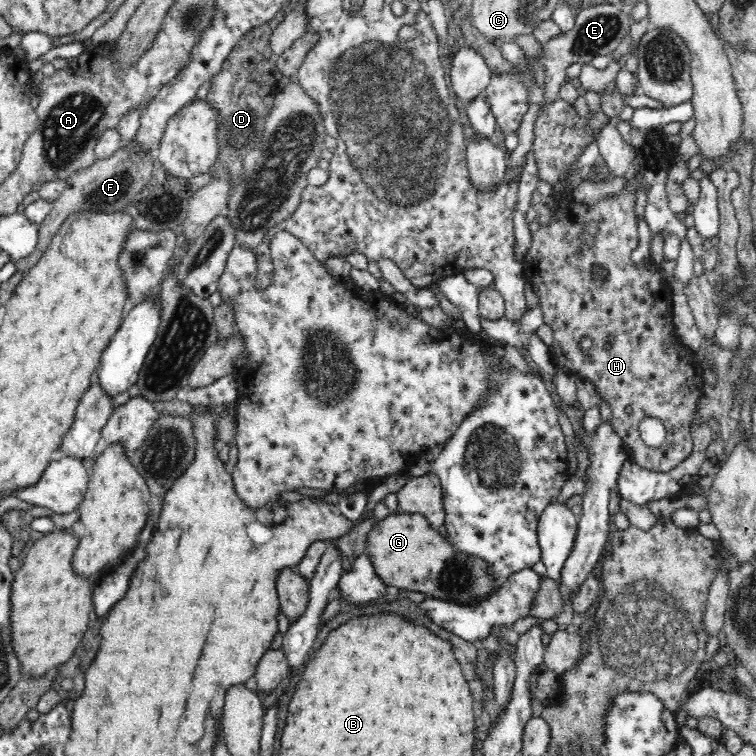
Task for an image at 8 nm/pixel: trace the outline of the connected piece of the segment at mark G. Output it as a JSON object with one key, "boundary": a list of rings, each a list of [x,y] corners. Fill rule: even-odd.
{"boundary":[[[390,514],[367,532],[365,554],[376,576],[395,590],[423,592],[436,599],[471,603],[484,599],[499,586],[485,572],[485,562],[454,550],[442,530],[434,529],[421,514]]]}

